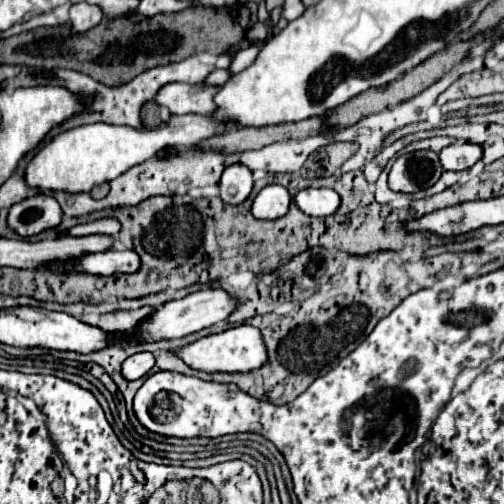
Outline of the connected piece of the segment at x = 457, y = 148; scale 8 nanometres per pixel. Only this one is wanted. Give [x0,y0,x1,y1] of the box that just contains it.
[439,143,483,171]

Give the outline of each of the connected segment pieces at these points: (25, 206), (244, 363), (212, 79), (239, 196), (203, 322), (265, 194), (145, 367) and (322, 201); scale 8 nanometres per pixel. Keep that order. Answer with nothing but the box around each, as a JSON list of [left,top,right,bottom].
[[9,193,61,235],[175,325,267,373],[205,69,231,85],[219,165,253,205],[133,287,239,341],[251,185,291,219],[121,353,155,381],[295,187,341,217]]

